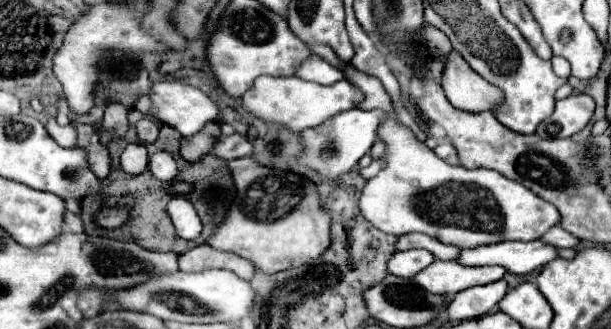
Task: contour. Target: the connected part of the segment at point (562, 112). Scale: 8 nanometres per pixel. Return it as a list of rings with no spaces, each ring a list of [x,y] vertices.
[[[575,94],[565,100],[557,100],[555,112],[539,124],[535,134],[541,138],[571,138],[591,122],[593,110],[595,102],[587,94]]]

